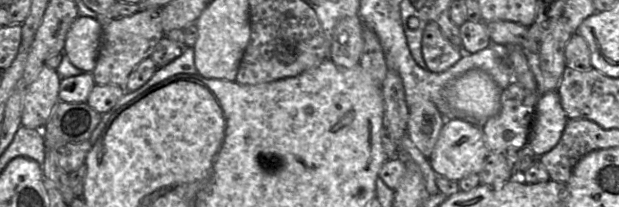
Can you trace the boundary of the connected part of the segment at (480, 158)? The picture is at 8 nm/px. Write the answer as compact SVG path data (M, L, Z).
M453 118L446 119L434 150L428 159L437 175L459 182L471 174L478 175L490 154L481 126L466 119Z

